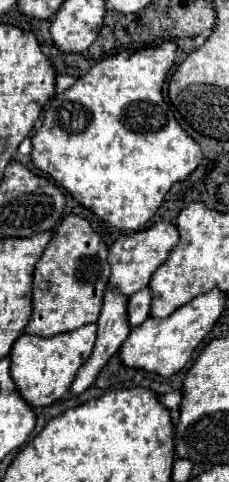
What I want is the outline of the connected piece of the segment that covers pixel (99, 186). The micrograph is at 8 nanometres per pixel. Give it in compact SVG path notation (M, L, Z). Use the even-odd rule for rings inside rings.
M174 41L146 46L135 51L125 50L96 63L70 89L52 97L44 121L32 137L34 165L66 187L74 199L94 211L110 227L136 231L142 229L164 203L170 187L186 179L200 163L200 145L180 127L162 97L162 85L176 61L178 45Z

